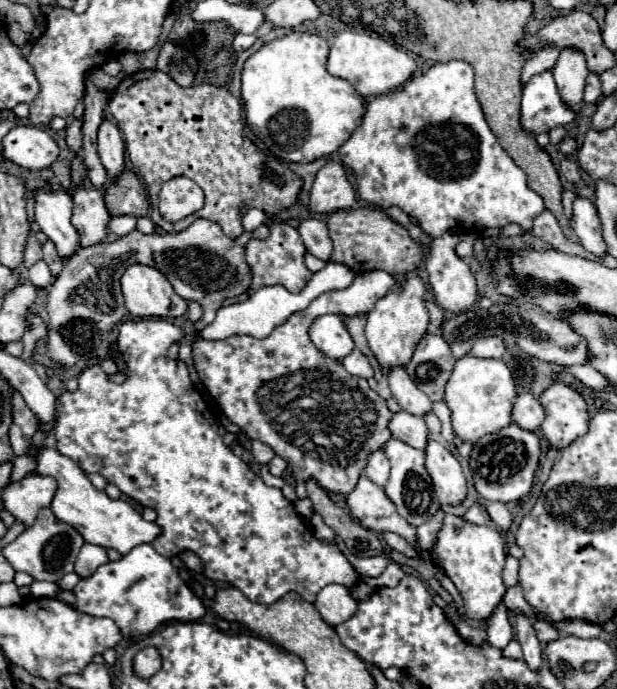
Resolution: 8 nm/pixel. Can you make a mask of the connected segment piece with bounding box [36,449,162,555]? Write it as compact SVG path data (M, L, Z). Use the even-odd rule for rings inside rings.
M56 449L40 451L36 473L50 475L58 481L58 491L52 499L52 511L60 521L70 523L86 543L100 545L104 549L116 549L120 555L126 555L142 543L152 543L162 533L156 523L144 521L144 517L130 503L122 499L110 499L104 491L98 491L90 483L88 475L72 459L60 455Z

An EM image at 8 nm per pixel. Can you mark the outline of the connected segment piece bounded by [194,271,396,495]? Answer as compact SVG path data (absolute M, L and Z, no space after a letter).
M386 271L360 273L348 289L322 293L266 339L232 335L228 339L198 339L194 343L194 367L224 415L250 439L262 441L292 463L294 477L302 483L314 479L330 493L352 493L364 471L366 457L382 449L392 437L388 429L392 411L386 407L386 401L362 377L354 377L352 389L346 383L348 375L342 363L328 359L316 349L310 339L310 327L326 313L370 313L394 283L396 279Z

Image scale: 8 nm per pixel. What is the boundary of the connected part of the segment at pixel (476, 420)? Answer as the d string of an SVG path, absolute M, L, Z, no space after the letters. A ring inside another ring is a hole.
M464 355L456 361L446 383L446 405L452 411L452 427L458 439L476 443L480 437L498 433L512 423L512 405L516 401L516 383L510 369L500 359L480 359Z

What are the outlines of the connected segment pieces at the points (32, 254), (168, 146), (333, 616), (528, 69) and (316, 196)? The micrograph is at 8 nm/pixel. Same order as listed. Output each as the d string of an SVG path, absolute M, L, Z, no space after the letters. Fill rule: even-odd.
M34 231L28 237L28 245L26 245L26 253L24 253L24 265L32 267L36 261L42 259L42 245L36 241Z
M144 69L134 75L128 75L116 87L116 91L112 93L112 97L108 101L108 113L116 119L116 125L122 129L128 157L130 157L134 169L138 171L138 175L148 185L152 221L166 233L180 233L186 227L190 227L196 217L204 217L204 219L218 223L228 237L236 239L244 231L242 223L240 223L244 207L258 207L266 215L278 215L282 209L294 205L298 199L298 191L302 189L302 179L298 179L298 175L294 171L290 171L286 165L282 165L280 161L266 157L244 135L240 101L226 87L216 87L216 85L180 87L162 71ZM178 175L184 175L184 177L192 179L196 185L200 185L200 189L206 195L206 205L196 215L190 215L178 223L168 223L168 221L160 219L160 213L158 213L158 191L164 181L178 177Z
M328 585L320 593L322 597L318 595L314 605L326 623L338 625L342 623L342 619L348 619L350 615L354 615L356 603L350 597L350 593L344 591L342 585Z
M552 43L540 47L540 49L536 51L536 55L532 55L530 61L524 65L522 81L526 83L526 81L528 81L530 77L534 77L536 73L542 73L542 71L552 69L554 63L556 63L556 59L558 59L558 55L560 55L560 51L558 51L558 47L552 45Z
M328 161L316 175L310 191L310 209L314 213L330 215L342 209L356 207L356 193L346 177L340 161Z

